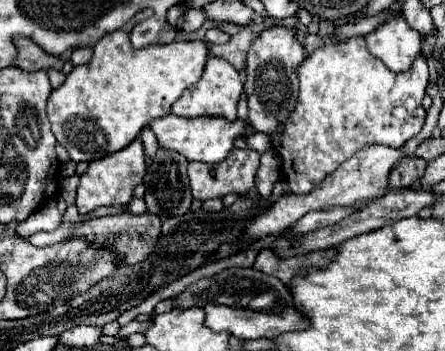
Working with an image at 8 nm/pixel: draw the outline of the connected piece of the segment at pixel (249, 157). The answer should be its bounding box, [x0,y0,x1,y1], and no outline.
[189,149,259,199]

